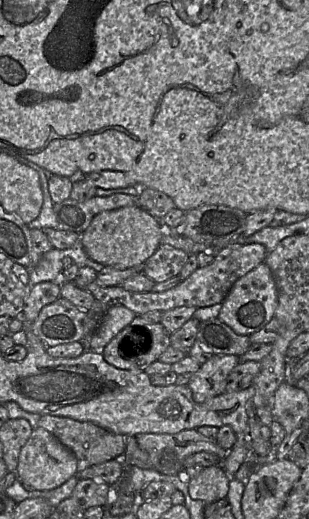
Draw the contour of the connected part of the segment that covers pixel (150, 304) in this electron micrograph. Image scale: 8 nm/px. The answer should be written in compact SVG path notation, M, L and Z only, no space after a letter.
M259 243L228 245L222 249L216 249L214 260L209 265L198 267L177 286L163 292L135 293L125 290L120 285L112 287L101 286L97 281L90 283L84 289L106 306L122 305L137 315L143 315L149 311L164 312L182 306L208 307L222 303L234 283L264 262L266 256L266 248Z

